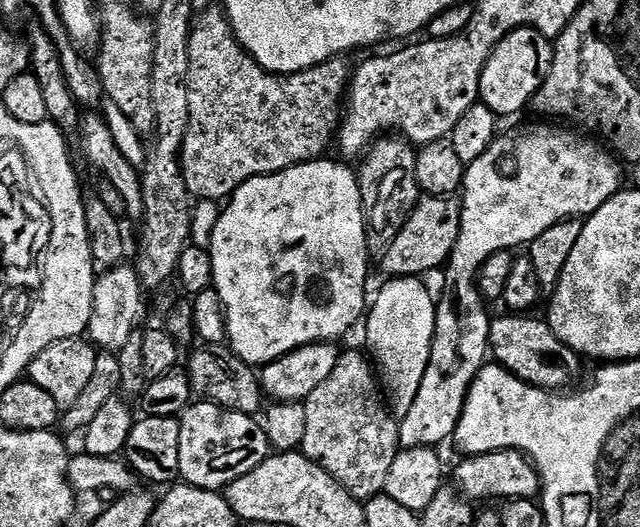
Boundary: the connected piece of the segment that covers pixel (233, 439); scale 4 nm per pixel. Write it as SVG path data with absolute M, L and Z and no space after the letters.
M194 405L186 416L178 419L177 455L174 458L174 479L177 486L190 491L199 491L205 495L221 496L236 481L253 473L266 459L266 450L262 444L259 428L245 423L241 414L233 411L221 411L215 407Z

